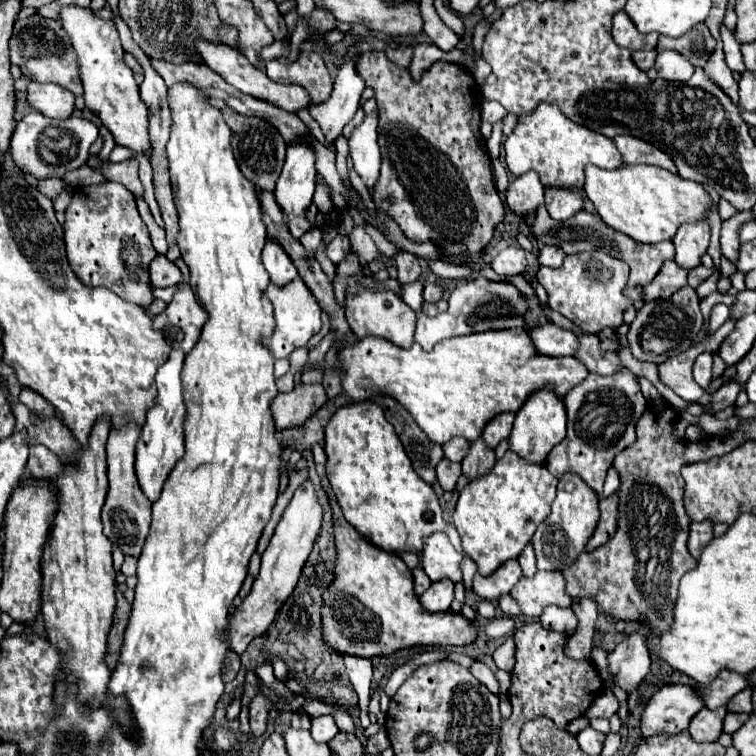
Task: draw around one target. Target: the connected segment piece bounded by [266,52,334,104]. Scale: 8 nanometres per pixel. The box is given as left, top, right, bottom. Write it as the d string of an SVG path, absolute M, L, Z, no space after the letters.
M302 52L296 62L266 62L266 72L270 80L280 84L298 84L306 88L312 104L322 104L330 98L332 92L332 76L324 64L324 60L316 52Z

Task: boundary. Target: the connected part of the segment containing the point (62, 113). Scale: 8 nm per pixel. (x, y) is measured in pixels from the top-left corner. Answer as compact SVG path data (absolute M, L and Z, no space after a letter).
M28 84L28 104L48 118L66 120L74 112L74 94L58 84Z

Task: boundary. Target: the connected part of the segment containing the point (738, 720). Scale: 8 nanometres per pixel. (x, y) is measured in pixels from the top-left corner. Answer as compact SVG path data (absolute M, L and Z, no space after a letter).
M726 714L726 720L724 720L724 732L728 734L734 734L746 720L750 718L750 714Z

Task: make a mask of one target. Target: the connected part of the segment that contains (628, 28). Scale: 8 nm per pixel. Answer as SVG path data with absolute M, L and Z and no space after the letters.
M624 10L614 16L612 38L614 38L614 42L616 42L620 48L626 48L626 50L654 50L654 46L656 46L656 42L658 42L658 34L656 34L656 32L642 36L642 34L634 28L632 20L626 16Z

